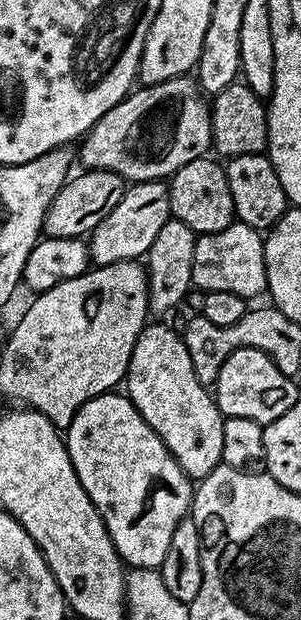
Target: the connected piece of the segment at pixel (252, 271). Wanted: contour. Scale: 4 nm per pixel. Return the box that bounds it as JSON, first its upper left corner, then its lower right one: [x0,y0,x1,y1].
[193,220,267,300]

